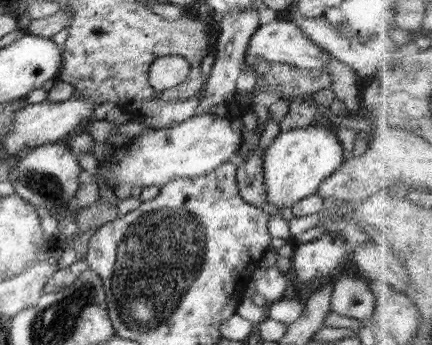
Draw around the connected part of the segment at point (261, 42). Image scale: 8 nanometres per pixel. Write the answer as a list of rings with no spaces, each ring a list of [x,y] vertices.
[[[277,16],[275,20],[268,24],[260,24],[256,29],[246,48],[247,56],[250,59],[264,59],[274,63],[288,64],[297,68],[306,68],[308,70],[326,70],[328,72],[327,63],[332,55],[324,49],[320,49],[316,43],[312,43],[302,29],[296,23],[285,20],[283,17]]]

